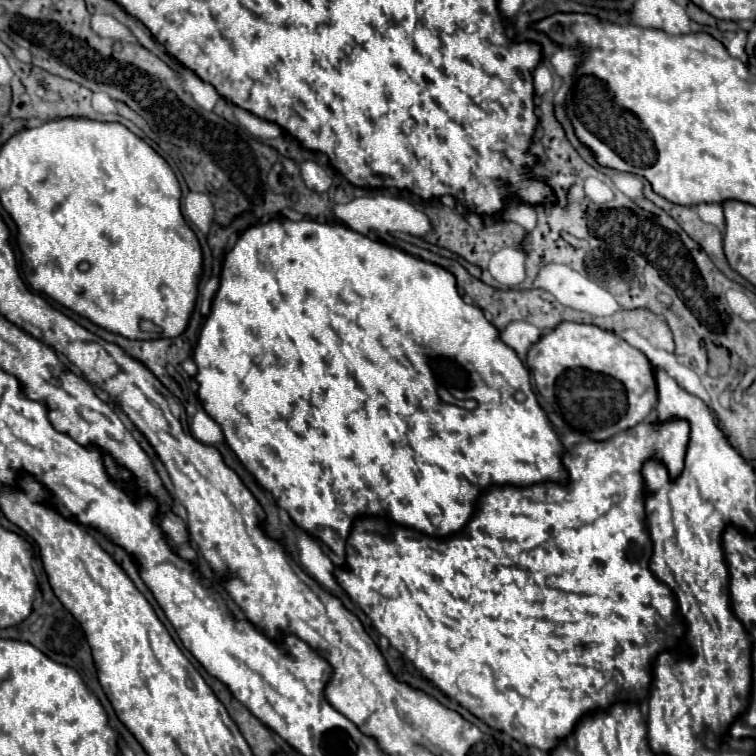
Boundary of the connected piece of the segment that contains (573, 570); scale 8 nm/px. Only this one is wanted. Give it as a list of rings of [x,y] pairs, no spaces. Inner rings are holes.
[[[668,421],[666,425],[658,425],[658,423],[638,423],[634,429],[628,429],[628,431],[622,431],[618,435],[614,435],[610,441],[588,441],[588,443],[576,443],[572,449],[564,451],[562,455],[562,465],[568,473],[568,483],[556,483],[556,481],[544,481],[544,483],[534,483],[534,485],[528,485],[528,487],[516,487],[516,485],[494,485],[494,489],[488,489],[480,499],[478,499],[478,505],[476,505],[476,513],[474,517],[466,523],[466,527],[460,531],[460,535],[450,535],[450,537],[428,537],[424,533],[418,533],[414,529],[408,529],[404,525],[398,525],[394,523],[392,519],[384,519],[384,517],[360,517],[354,521],[352,525],[352,531],[350,531],[350,537],[346,541],[346,567],[336,567],[334,569],[334,577],[336,581],[340,583],[340,587],[360,605],[360,609],[370,617],[372,625],[376,627],[376,631],[388,639],[388,643],[400,651],[412,665],[414,669],[424,675],[426,679],[430,679],[436,687],[440,687],[448,697],[456,699],[460,705],[464,705],[470,713],[474,713],[476,717],[480,717],[488,727],[492,729],[498,729],[498,731],[504,731],[508,735],[512,735],[514,739],[518,739],[522,745],[528,745],[528,747],[538,747],[542,751],[550,751],[560,739],[564,739],[566,735],[572,733],[574,725],[578,723],[578,719],[588,713],[588,711],[596,711],[596,709],[608,709],[608,705],[612,705],[614,701],[638,701],[642,699],[646,693],[648,693],[648,687],[650,687],[650,681],[652,681],[652,663],[654,663],[654,657],[664,651],[664,649],[670,649],[670,647],[676,647],[682,639],[682,633],[684,633],[684,625],[678,617],[678,607],[676,607],[676,601],[674,601],[674,595],[672,591],[662,583],[658,581],[658,577],[654,577],[654,573],[648,569],[648,561],[650,561],[650,555],[652,555],[652,541],[650,541],[650,535],[648,535],[648,555],[646,555],[646,523],[644,523],[644,483],[642,483],[642,463],[650,457],[654,459],[660,459],[666,467],[668,467],[668,473],[670,477],[678,477],[682,473],[682,467],[684,467],[684,455],[686,455],[686,445],[688,445],[688,433],[690,433],[690,427],[686,425],[686,421]]]

